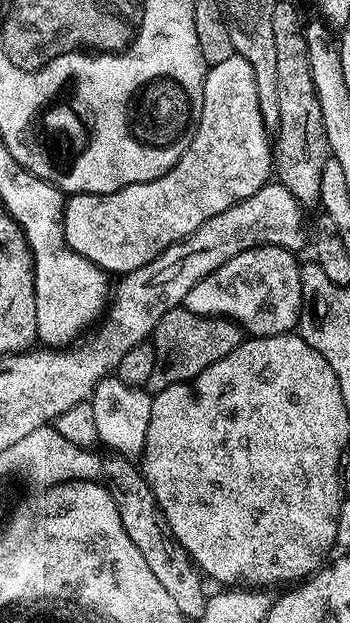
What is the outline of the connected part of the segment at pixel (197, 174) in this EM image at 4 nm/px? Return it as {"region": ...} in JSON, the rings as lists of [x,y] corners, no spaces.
{"region":[[[234,53],[230,56],[230,60],[222,60],[222,64],[207,67],[204,75],[204,99],[200,109],[200,118],[196,121],[194,136],[190,140],[186,152],[182,152],[179,160],[162,176],[158,176],[149,182],[135,182],[129,186],[123,186],[121,190],[116,190],[113,194],[71,195],[64,204],[64,235],[70,244],[70,248],[74,248],[74,252],[86,256],[86,260],[90,260],[95,266],[99,266],[101,270],[109,275],[123,276],[142,268],[146,264],[150,264],[150,260],[154,260],[166,248],[170,248],[175,242],[181,242],[186,236],[190,236],[190,232],[194,232],[194,228],[206,224],[206,220],[210,220],[210,216],[218,216],[218,212],[226,212],[226,208],[246,200],[246,196],[254,196],[254,192],[258,192],[258,188],[268,185],[273,174],[274,146],[270,141],[269,127],[264,125],[262,112],[258,108],[258,87],[254,85],[254,68],[250,68],[250,64],[242,55]]]}

